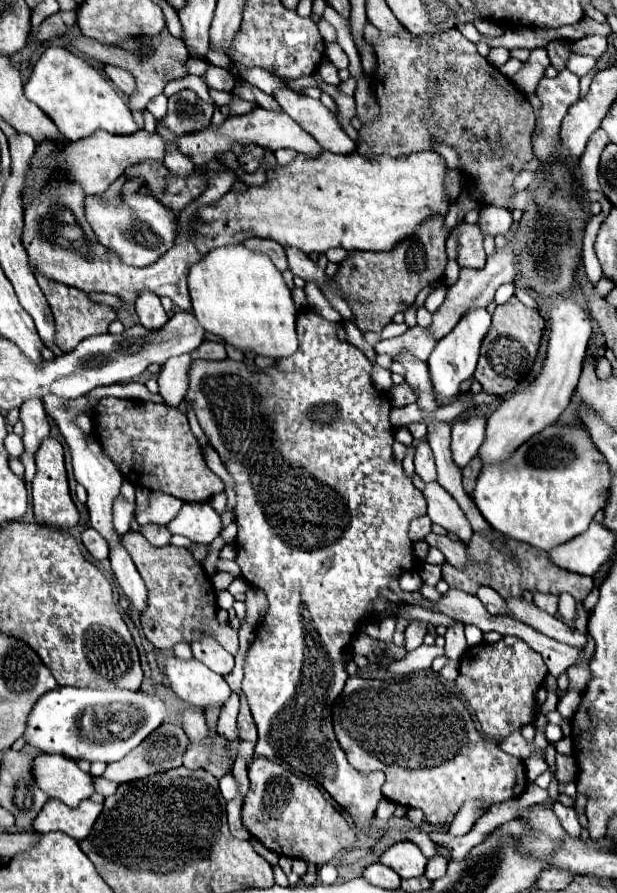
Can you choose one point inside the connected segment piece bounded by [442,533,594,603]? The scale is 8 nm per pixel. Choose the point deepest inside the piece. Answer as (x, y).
(531, 569)

